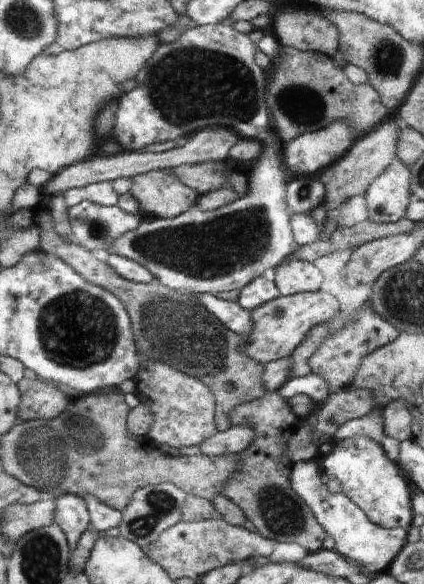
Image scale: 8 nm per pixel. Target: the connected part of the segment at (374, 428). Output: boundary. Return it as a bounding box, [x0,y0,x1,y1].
[333,408,399,464]

